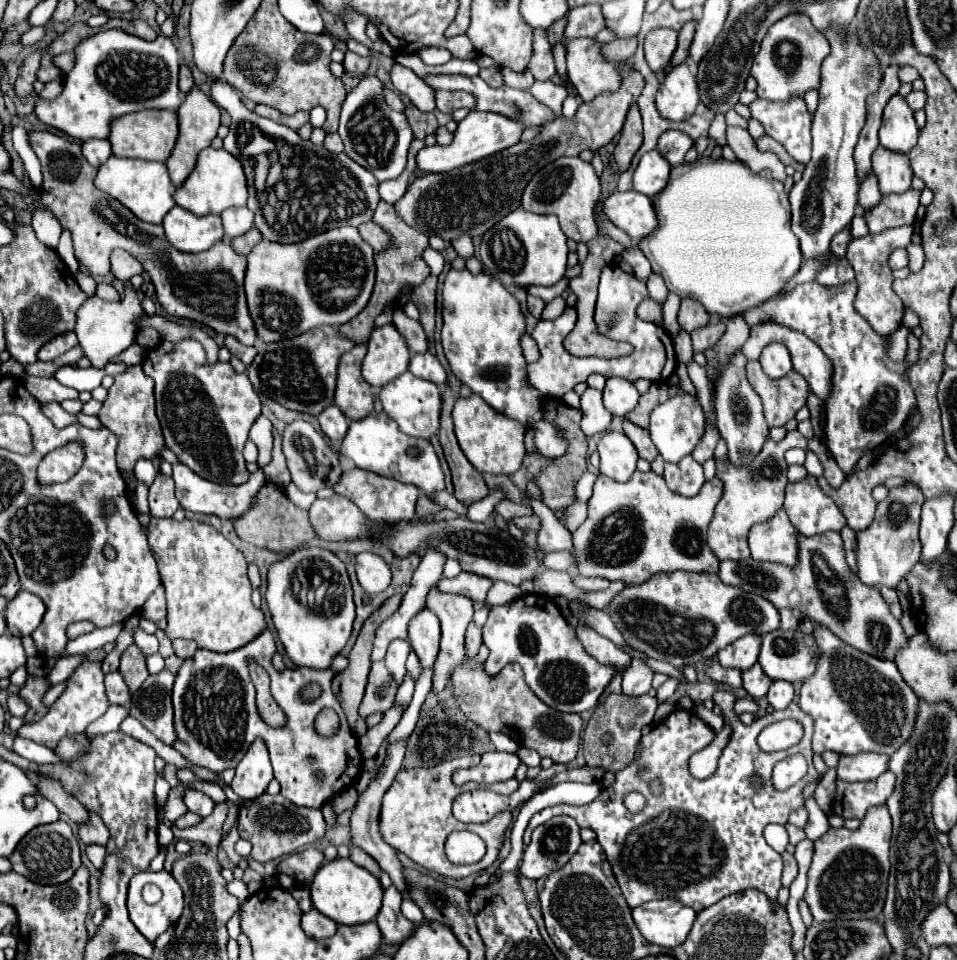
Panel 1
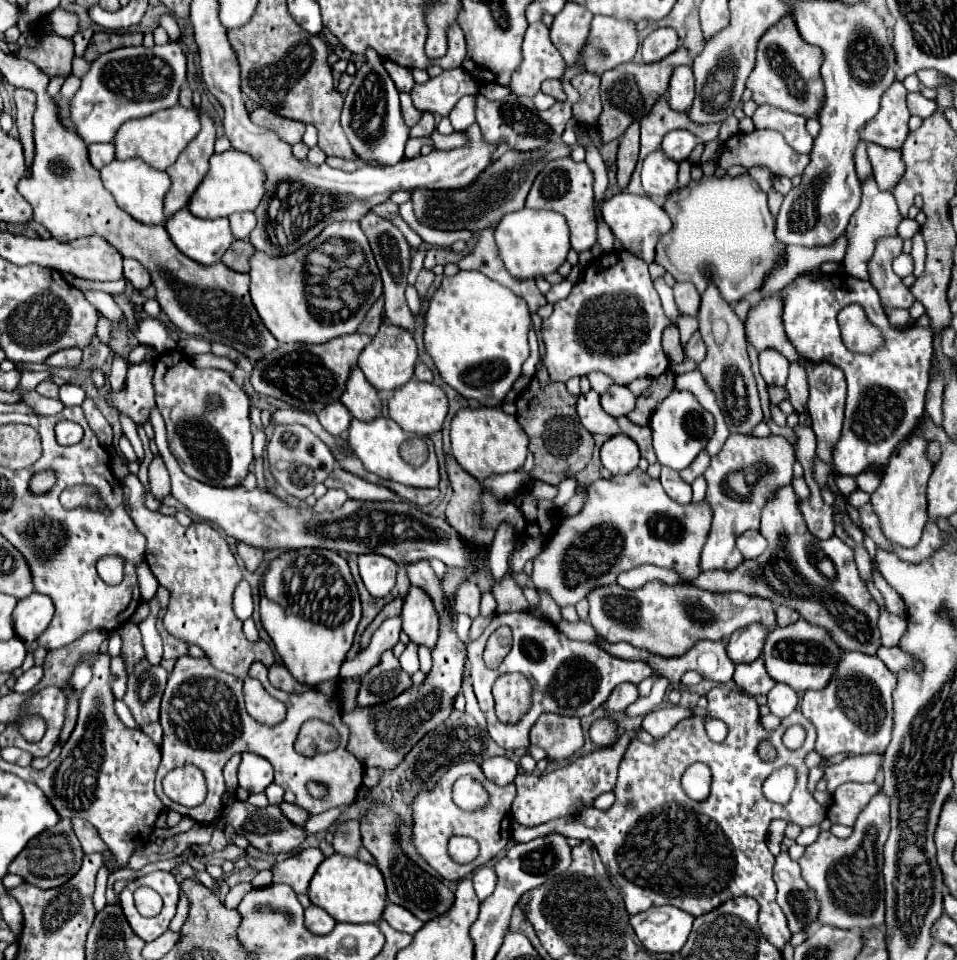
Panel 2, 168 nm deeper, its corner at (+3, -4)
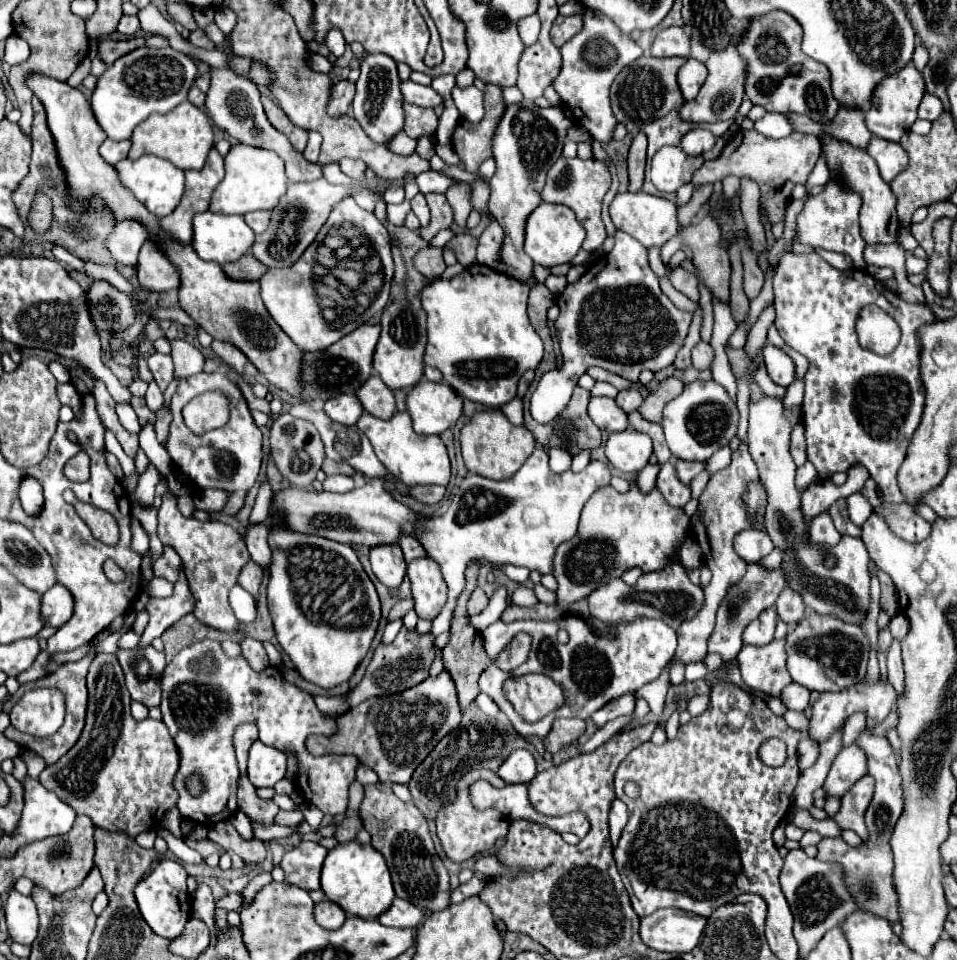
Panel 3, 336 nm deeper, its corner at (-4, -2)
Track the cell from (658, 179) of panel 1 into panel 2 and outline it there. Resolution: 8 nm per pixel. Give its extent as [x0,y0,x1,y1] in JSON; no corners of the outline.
[642,150,678,196]

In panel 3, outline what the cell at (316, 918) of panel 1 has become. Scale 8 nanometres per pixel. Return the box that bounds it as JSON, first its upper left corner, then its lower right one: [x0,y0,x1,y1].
[315,900,347,930]

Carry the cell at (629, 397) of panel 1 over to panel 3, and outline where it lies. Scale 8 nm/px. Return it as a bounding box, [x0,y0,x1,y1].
[615,390,643,414]

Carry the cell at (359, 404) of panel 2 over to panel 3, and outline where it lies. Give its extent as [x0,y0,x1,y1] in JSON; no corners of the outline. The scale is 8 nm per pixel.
[357,374,395,418]

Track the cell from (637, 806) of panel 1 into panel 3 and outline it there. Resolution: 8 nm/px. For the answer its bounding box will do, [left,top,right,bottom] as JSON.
[609,798,627,846]

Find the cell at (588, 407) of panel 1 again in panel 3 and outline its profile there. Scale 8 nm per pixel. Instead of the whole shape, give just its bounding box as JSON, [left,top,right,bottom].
[589,396,629,432]

